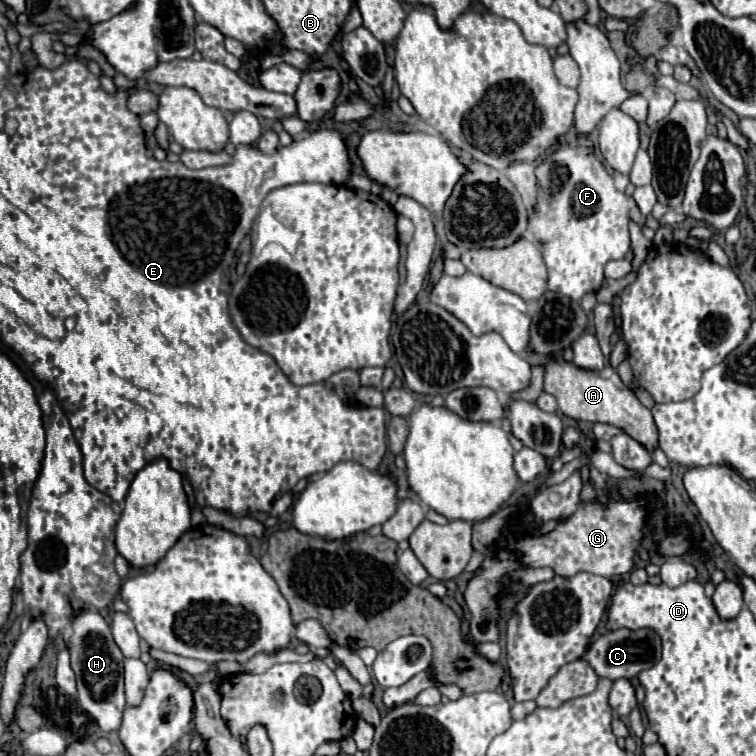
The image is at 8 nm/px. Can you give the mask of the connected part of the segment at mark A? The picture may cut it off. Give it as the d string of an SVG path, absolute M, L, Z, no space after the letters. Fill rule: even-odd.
M551 358L545 364L545 392L553 394L559 402L559 410L573 418L573 420L587 420L591 424L595 422L607 422L625 434L629 434L633 440L637 440L641 446L645 446L651 454L659 446L659 432L653 422L651 410L645 408L633 390L629 390L619 374L611 368L605 366L601 372L597 370L583 370L577 368L571 362L565 362L563 358Z

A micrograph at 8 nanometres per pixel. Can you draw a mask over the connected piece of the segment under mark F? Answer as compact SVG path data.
M559 146L559 150L547 156L535 172L539 180L539 198L535 212L529 214L527 234L545 244L543 258L549 268L549 290L565 294L573 302L581 302L587 292L597 292L601 288L603 266L609 260L619 260L629 254L629 220L635 220L639 226L643 226L645 220L639 210L635 210L635 202L631 202L631 196L615 190L611 174L605 170L601 160L585 146Z

